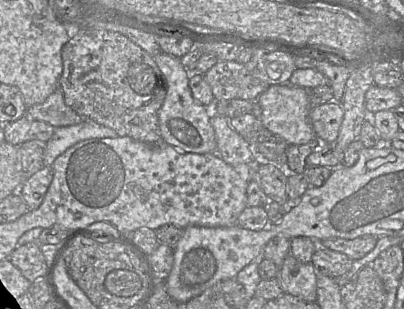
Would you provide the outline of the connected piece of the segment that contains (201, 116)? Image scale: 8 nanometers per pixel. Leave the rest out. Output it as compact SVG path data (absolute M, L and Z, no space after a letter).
M160 52L153 57L160 72L167 83L167 93L161 108L158 111L158 122L162 140L179 151L195 154L216 153L217 142L215 132L211 126L211 112L209 108L197 102L191 93L189 87L190 72L180 62L180 58L173 57L166 53Z

